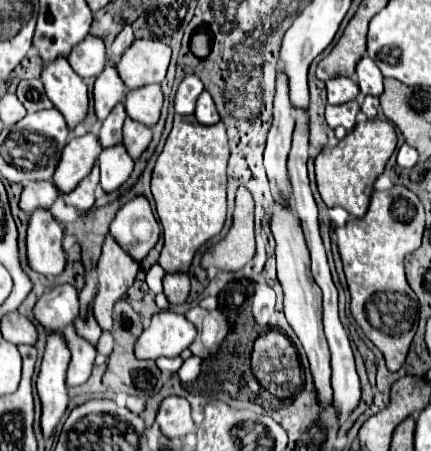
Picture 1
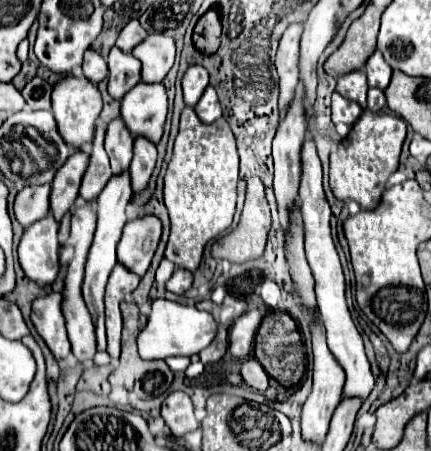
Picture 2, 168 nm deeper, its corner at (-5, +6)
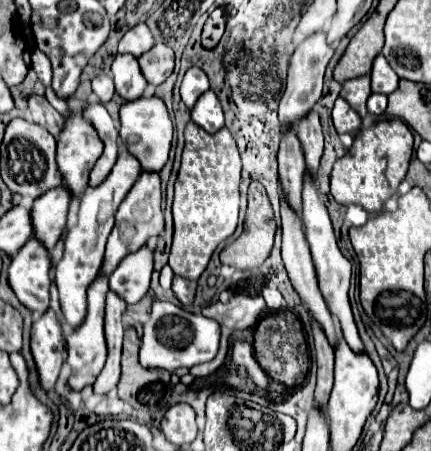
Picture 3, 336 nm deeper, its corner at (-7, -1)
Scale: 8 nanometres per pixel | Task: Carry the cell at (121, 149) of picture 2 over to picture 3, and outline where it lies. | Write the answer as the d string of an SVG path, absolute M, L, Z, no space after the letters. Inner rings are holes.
M120 145L118 161L114 165L114 169L110 171L110 175L100 185L88 187L88 191L80 199L78 221L68 231L64 257L56 267L56 287L58 287L58 293L60 293L62 313L64 313L68 325L72 329L78 327L84 321L84 315L86 315L86 291L88 291L92 279L96 279L96 275L98 275L98 271L102 267L104 245L106 245L106 239L108 239L108 235L110 235L110 231L114 227L114 215L116 215L120 203L126 199L132 185L136 183L136 179L140 177L140 171L142 171L140 163L128 151L124 151L124 147Z

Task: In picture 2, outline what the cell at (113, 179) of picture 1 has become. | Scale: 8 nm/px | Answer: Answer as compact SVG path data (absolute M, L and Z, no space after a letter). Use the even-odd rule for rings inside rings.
M120 172L118 176L112 176L106 184L106 188L100 192L100 196L96 198L98 202L98 224L96 224L96 232L94 232L94 244L90 246L90 256L86 260L86 272L84 272L84 284L82 284L82 296L86 300L88 312L94 320L94 328L96 328L96 340L98 340L98 350L106 348L106 330L104 330L104 286L106 280L116 264L116 244L120 240L122 228L126 224L126 214L124 208L132 198L132 190L130 190L130 174L128 172Z

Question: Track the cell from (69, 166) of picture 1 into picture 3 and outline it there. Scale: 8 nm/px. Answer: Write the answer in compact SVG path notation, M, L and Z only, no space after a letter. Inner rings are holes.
M56 187L40 195L30 209L34 239L40 239L48 251L56 245L62 235L62 227L66 225L66 215L70 207L70 193L66 187Z

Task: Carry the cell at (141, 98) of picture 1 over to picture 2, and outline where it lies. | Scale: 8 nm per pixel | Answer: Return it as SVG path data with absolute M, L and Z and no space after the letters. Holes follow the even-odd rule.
M138 82L124 98L122 98L122 120L130 128L132 134L146 136L154 144L160 142L168 112L168 96L166 86Z

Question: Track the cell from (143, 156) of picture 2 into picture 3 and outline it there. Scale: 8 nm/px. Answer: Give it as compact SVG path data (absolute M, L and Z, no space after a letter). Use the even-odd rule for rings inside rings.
M142 171L142 175L138 177L138 181L134 183L132 191L128 193L128 197L124 199L124 203L120 205L120 209L116 213L116 225L114 225L110 237L108 237L108 243L106 243L102 273L106 277L110 277L112 271L120 265L120 259L124 259L124 255L128 255L132 251L138 251L152 237L158 237L160 233L164 233L160 177L158 177L158 173L146 173L146 171Z

